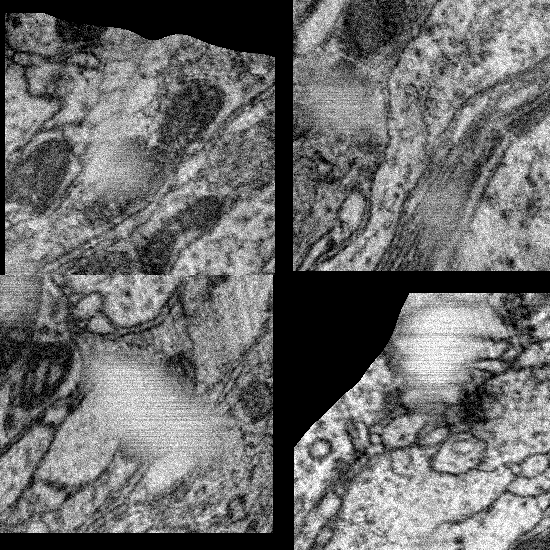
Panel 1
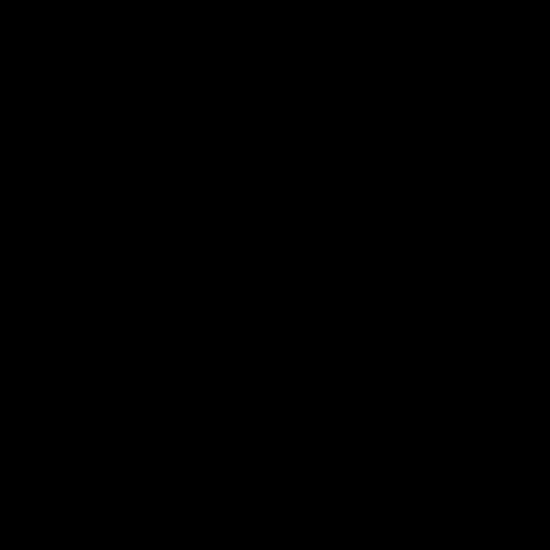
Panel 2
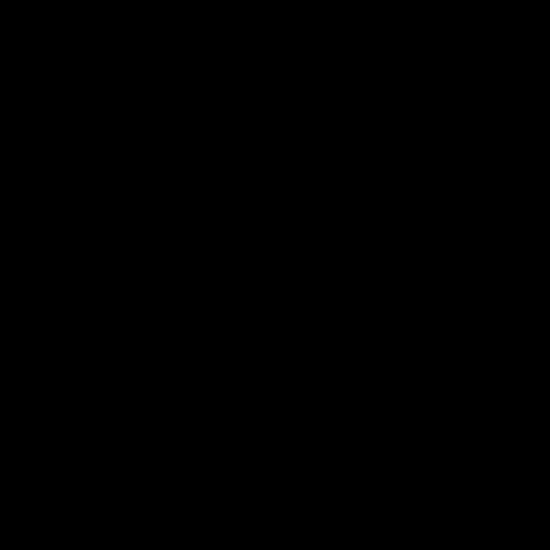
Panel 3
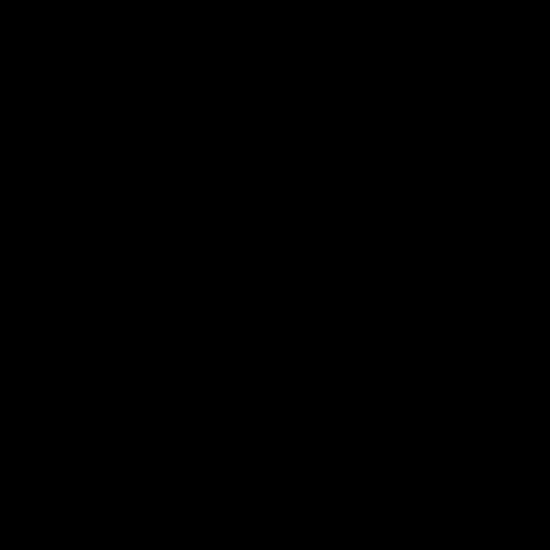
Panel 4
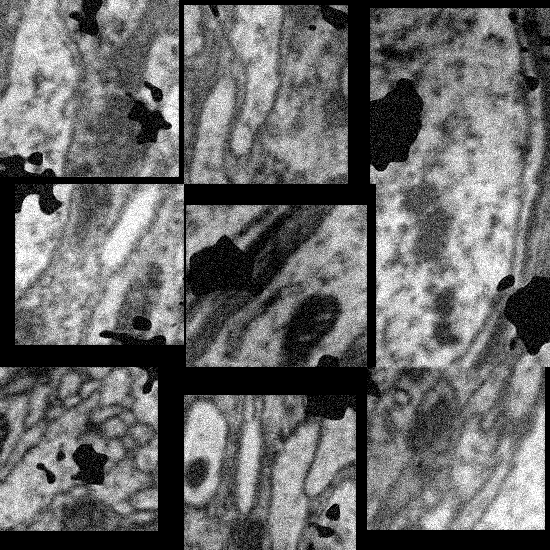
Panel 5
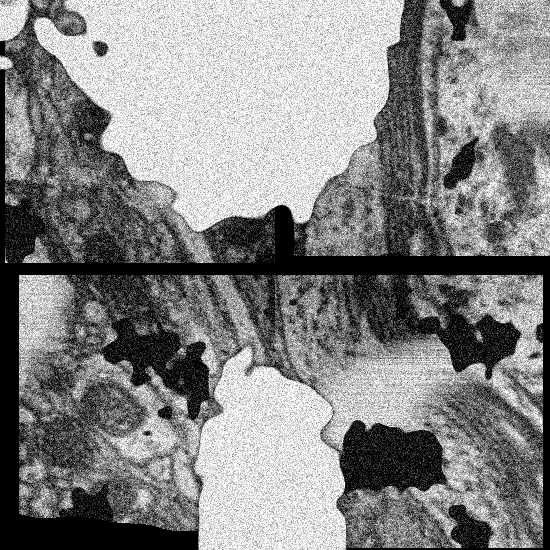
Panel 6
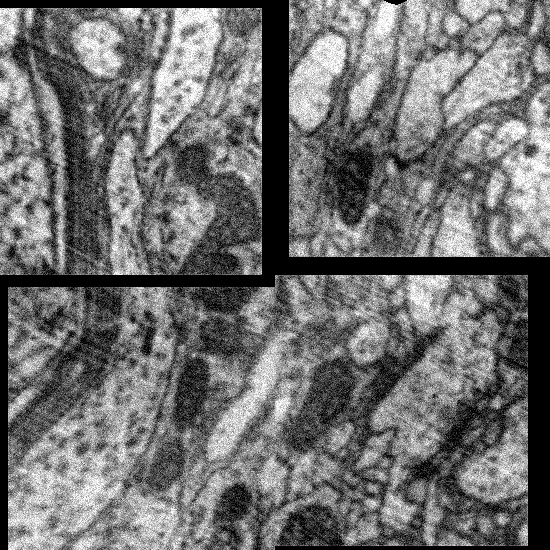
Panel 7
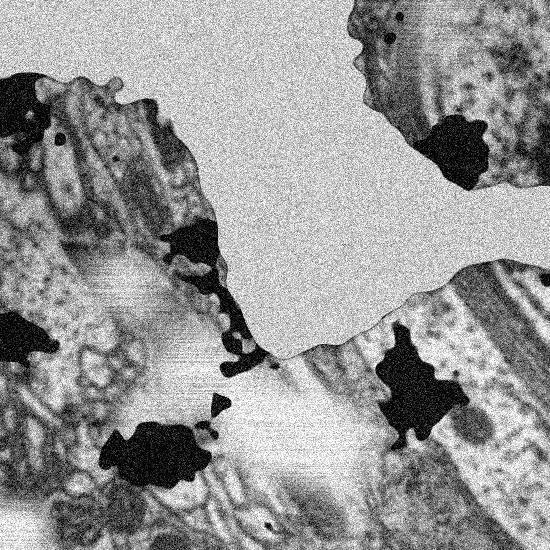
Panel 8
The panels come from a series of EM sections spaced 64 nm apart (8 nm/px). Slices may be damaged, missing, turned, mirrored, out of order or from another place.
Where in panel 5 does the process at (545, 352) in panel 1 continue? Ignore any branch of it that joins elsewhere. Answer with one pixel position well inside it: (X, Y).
(111, 489)

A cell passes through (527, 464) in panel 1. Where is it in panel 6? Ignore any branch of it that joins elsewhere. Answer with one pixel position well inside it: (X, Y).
(94, 312)

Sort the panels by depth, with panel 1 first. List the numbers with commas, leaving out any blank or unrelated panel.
1, 5, 8, 6, 7

